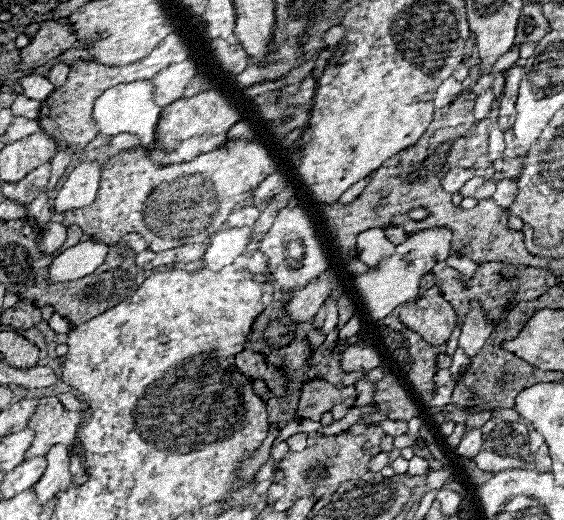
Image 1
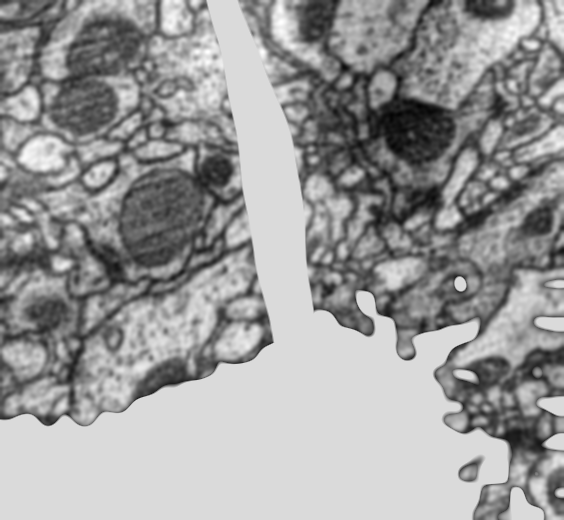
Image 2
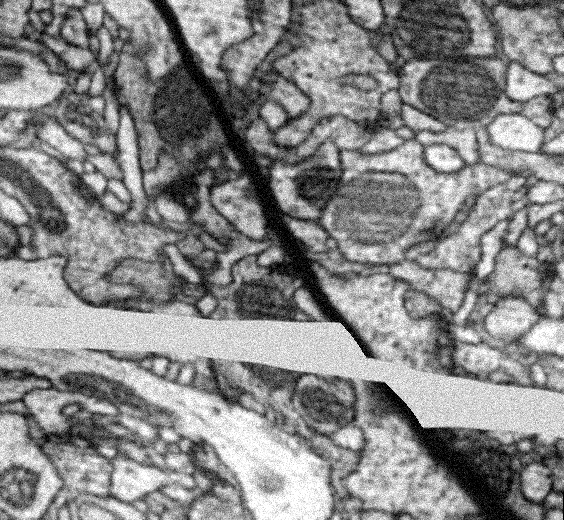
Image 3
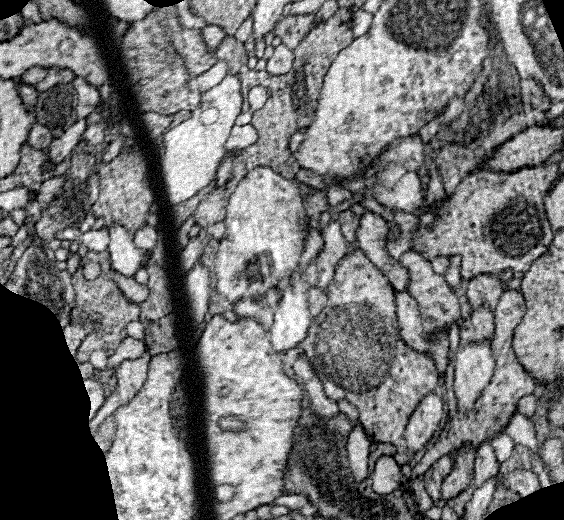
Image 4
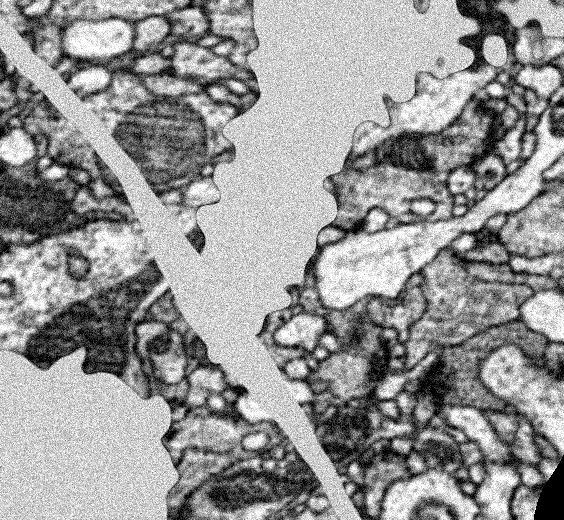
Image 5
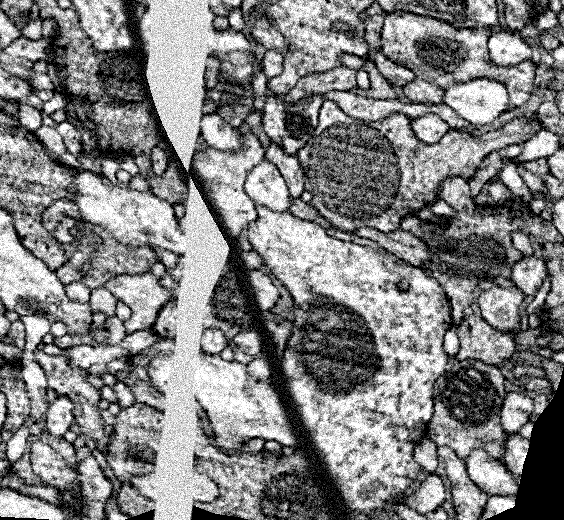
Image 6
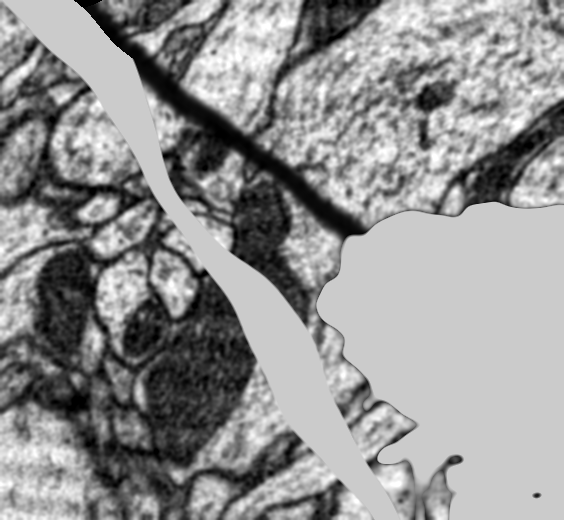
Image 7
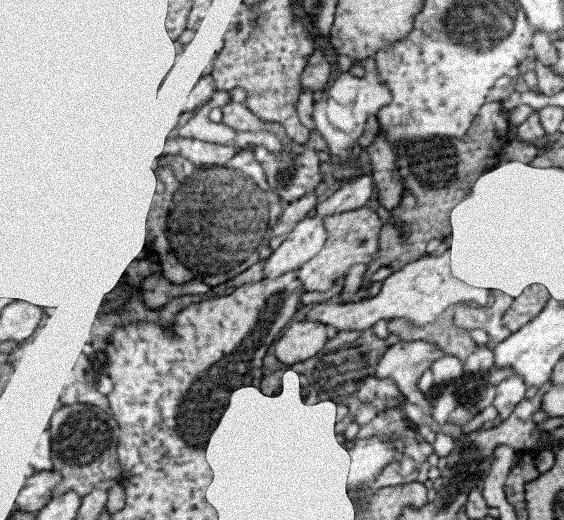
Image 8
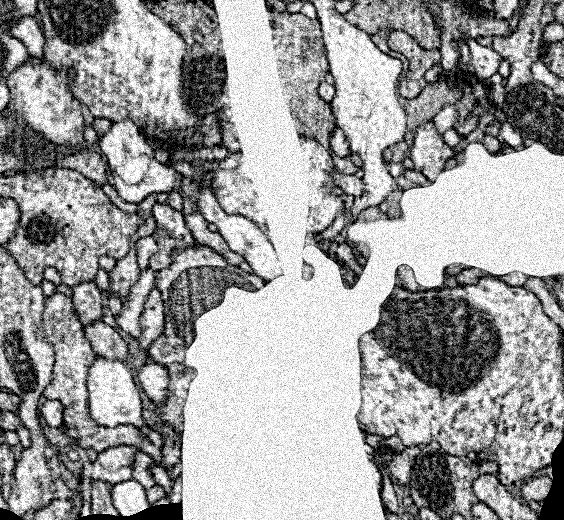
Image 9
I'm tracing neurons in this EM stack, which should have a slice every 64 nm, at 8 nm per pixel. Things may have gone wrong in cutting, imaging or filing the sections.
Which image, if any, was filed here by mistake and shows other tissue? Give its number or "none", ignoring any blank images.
7

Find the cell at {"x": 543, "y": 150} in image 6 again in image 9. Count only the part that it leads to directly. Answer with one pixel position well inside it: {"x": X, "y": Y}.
{"x": 130, "y": 498}

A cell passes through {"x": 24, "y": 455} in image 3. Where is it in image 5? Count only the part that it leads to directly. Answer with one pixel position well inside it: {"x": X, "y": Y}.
{"x": 402, "y": 499}

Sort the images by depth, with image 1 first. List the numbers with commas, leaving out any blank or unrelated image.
1, 4, 5, 9, 8, 6, 2, 3

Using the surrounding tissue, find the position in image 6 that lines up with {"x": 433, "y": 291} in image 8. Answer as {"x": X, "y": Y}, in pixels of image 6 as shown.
{"x": 127, "y": 222}

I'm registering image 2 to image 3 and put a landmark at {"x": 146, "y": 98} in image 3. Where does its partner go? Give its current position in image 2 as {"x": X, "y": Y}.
{"x": 455, "y": 120}

